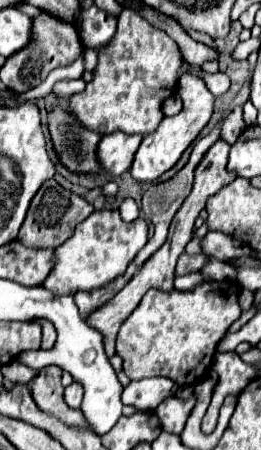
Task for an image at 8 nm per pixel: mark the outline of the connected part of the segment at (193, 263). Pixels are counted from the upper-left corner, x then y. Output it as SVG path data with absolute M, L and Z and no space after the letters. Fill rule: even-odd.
M184 252L177 261L175 276L183 276L198 271L208 262L208 260L209 256L204 253L195 256Z

